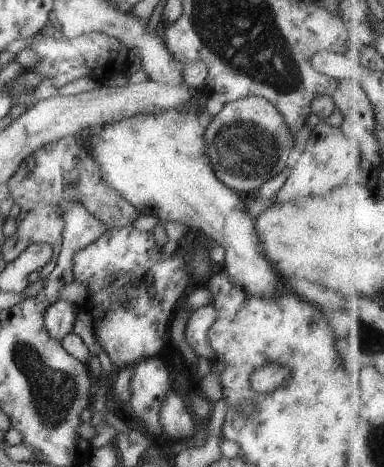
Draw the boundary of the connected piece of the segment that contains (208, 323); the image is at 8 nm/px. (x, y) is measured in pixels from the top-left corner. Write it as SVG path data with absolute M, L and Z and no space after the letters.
M213 304L198 308L190 316L185 338L188 345L197 353L199 358L210 361L215 356L208 339L208 332L217 320L217 310Z

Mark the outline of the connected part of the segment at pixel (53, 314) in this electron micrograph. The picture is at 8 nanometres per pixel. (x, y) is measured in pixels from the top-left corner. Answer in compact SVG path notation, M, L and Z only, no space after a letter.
M68 300L54 302L45 313L45 326L49 336L62 341L72 333L77 314L81 308Z

